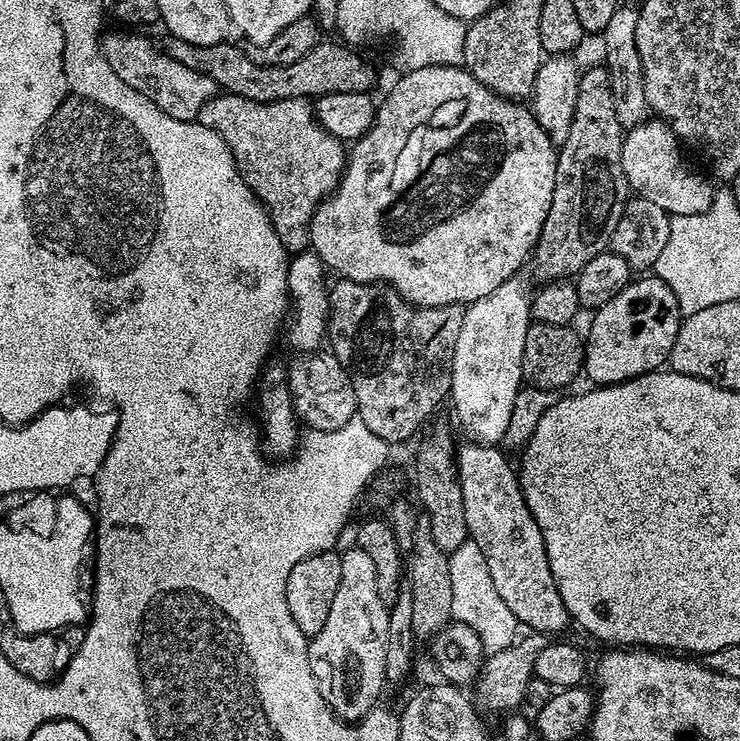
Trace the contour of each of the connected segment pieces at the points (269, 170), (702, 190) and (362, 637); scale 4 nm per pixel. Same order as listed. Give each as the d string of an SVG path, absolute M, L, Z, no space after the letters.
M225 90L219 94L205 99L198 113L199 123L214 129L232 147L236 169L267 207L285 245L305 243L313 212L340 184L345 145L320 123L311 99L294 96L260 102Z
M649 118L644 123L627 129L622 146L622 170L628 179L629 189L675 216L705 212L712 201L714 188L708 185L709 177L703 171L695 172L684 161L683 155L685 153L680 141L659 118Z
M349 546L340 552L342 562L342 578L338 582L338 594L334 594L334 602L330 602L330 615L326 617L326 626L317 636L311 637L308 645L310 670L314 674L314 682L322 694L324 701L330 706L335 716L345 722L359 722L367 712L377 707L380 690L386 685L386 650L388 649L388 607L378 598L378 582L374 574L374 562L366 550Z

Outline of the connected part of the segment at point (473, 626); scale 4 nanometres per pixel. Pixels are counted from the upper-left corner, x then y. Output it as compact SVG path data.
M468 539L458 546L458 550L448 553L450 566L450 610L452 620L464 624L478 636L481 645L488 650L497 650L509 647L516 636L518 621L506 606L494 588L494 578L490 576L490 566L486 554L474 541Z

